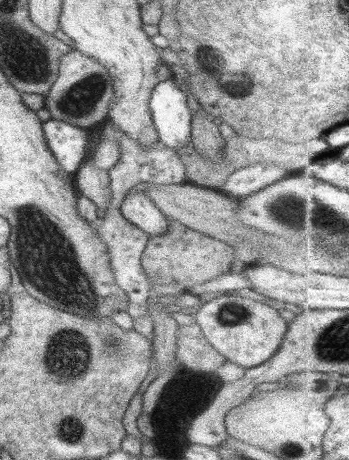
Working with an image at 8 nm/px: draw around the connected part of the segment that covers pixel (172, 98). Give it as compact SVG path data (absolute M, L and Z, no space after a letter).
M173 79L158 82L148 103L158 140L175 152L190 142L191 120L186 94L176 84Z

